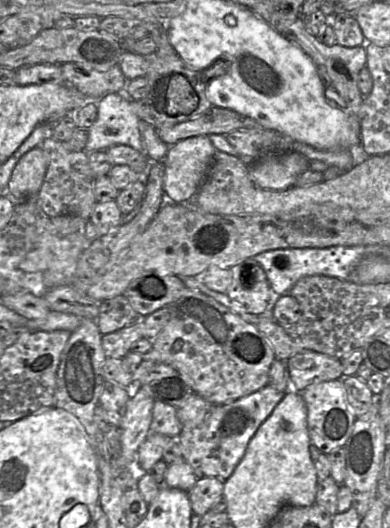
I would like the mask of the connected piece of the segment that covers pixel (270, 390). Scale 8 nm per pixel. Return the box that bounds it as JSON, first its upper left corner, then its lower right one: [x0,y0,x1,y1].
[177,384,285,480]

